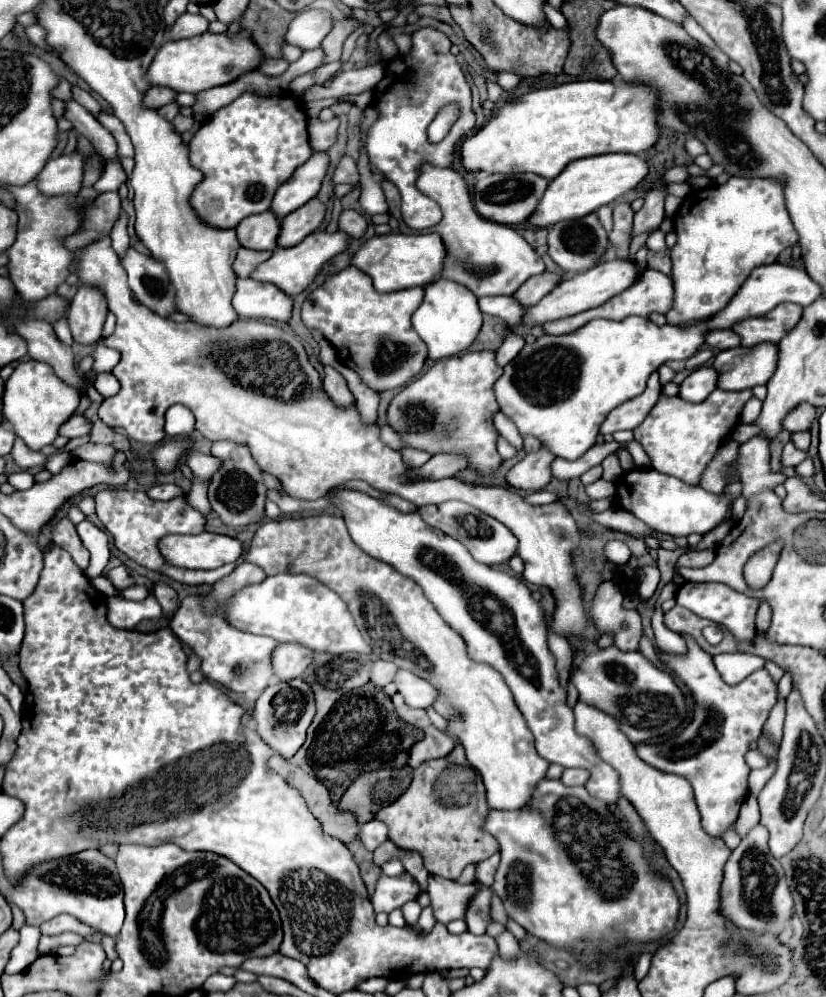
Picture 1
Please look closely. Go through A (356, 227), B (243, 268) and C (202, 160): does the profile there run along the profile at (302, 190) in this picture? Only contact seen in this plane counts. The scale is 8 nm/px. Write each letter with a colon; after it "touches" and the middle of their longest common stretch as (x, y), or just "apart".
A: apart
B: apart
C: touches (287, 180)

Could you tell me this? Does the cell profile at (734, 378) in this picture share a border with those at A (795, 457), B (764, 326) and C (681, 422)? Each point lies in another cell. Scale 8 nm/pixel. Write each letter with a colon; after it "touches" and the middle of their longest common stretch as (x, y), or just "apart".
A: apart
B: touches (758, 344)
C: touches (731, 390)

